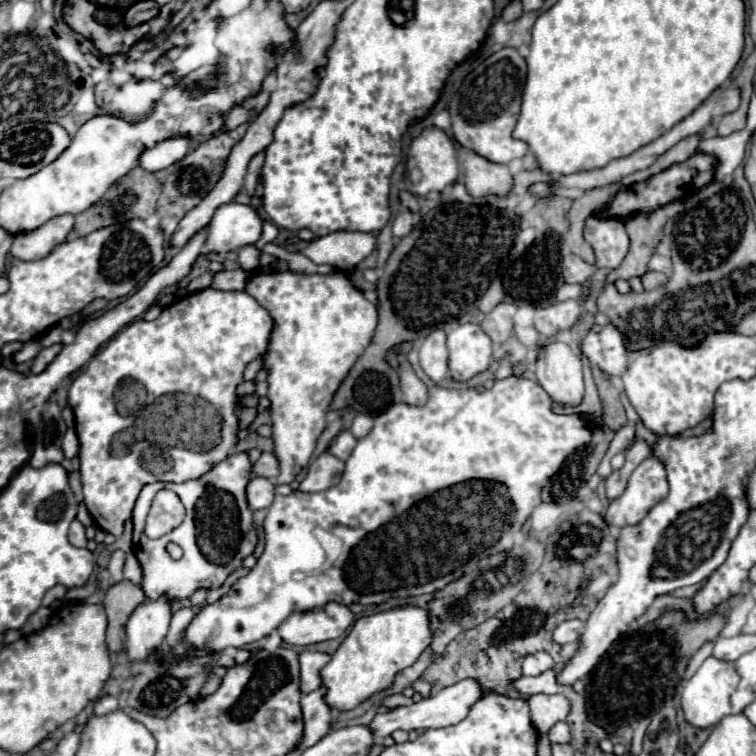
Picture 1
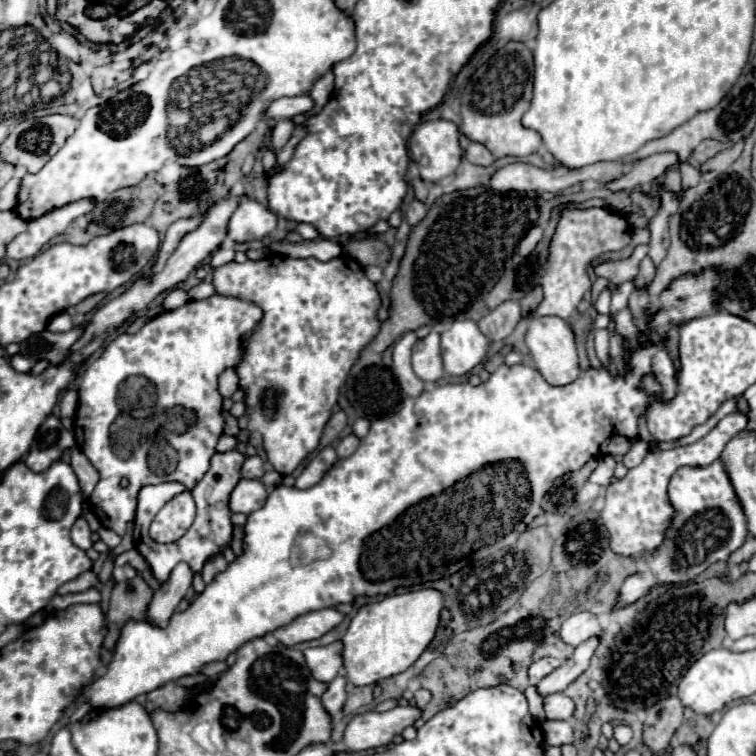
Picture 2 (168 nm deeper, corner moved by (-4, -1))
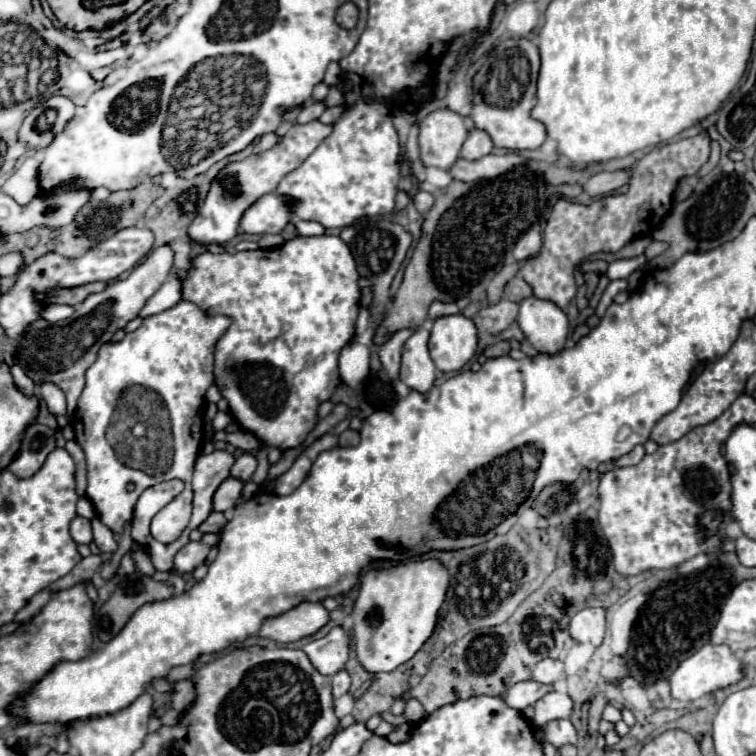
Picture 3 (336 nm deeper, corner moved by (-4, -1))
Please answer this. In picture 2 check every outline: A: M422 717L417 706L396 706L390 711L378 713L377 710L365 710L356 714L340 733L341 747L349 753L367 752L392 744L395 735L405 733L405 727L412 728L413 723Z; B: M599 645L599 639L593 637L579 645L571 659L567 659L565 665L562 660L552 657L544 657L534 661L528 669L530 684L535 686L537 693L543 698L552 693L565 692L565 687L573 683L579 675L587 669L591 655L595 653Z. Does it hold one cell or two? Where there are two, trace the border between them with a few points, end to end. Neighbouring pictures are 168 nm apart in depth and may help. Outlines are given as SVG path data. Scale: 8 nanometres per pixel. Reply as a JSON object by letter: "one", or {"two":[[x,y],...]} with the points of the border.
{"A":"one","B":{"two":[[560,666],[543,676],[533,685]]}}

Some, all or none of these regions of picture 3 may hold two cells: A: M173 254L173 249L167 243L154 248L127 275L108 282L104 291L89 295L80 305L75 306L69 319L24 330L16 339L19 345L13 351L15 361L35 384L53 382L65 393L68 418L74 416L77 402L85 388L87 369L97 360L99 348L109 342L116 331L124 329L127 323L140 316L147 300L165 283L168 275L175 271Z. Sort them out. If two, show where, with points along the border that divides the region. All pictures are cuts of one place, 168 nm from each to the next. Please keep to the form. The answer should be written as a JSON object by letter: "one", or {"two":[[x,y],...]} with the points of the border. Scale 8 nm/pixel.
{"A":"one"}

